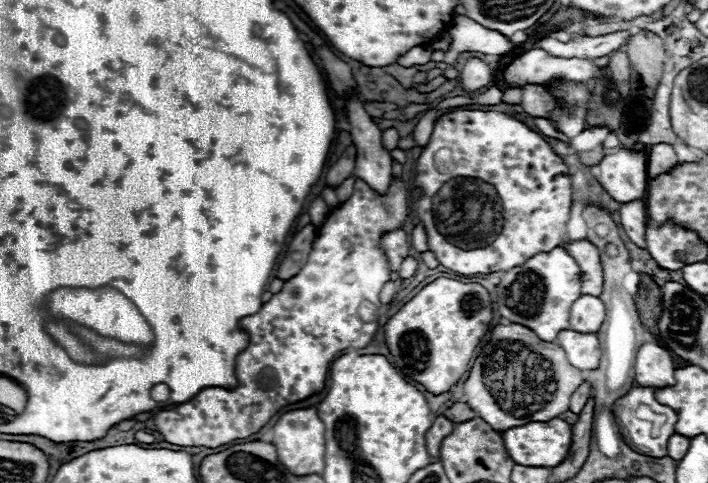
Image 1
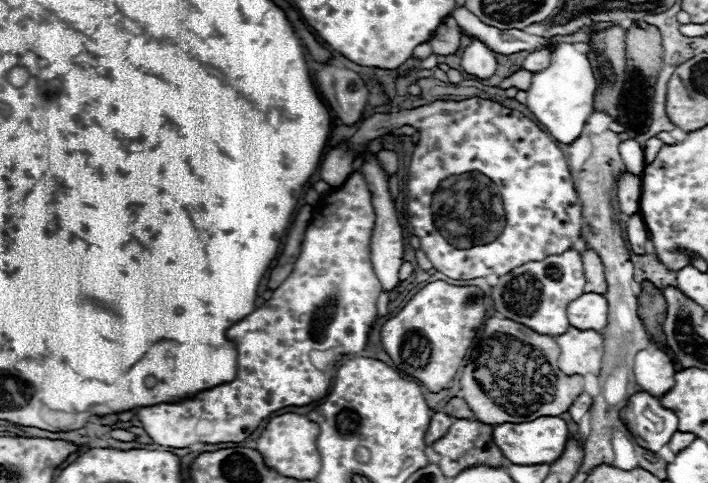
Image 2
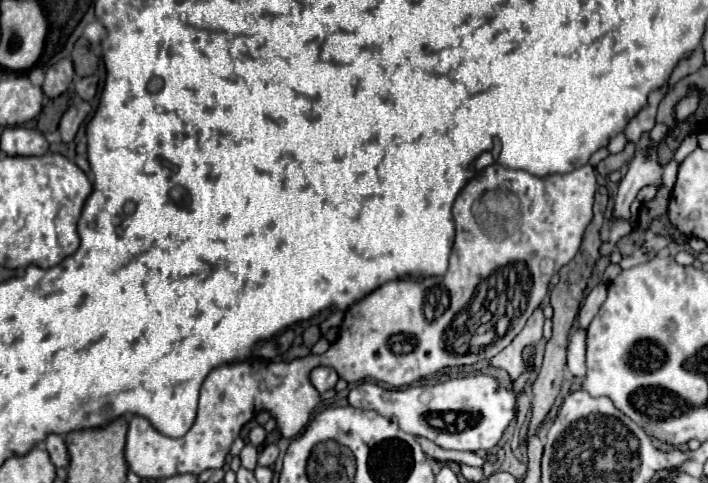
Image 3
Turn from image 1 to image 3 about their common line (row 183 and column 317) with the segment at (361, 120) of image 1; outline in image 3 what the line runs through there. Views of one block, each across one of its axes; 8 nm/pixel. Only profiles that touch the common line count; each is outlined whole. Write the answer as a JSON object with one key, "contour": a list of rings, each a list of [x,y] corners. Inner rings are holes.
{"contour":[[[316,366],[312,372],[310,372],[310,382],[312,386],[318,390],[318,392],[326,392],[330,388],[334,388],[338,380],[338,374],[334,368],[328,368],[328,366]]]}

